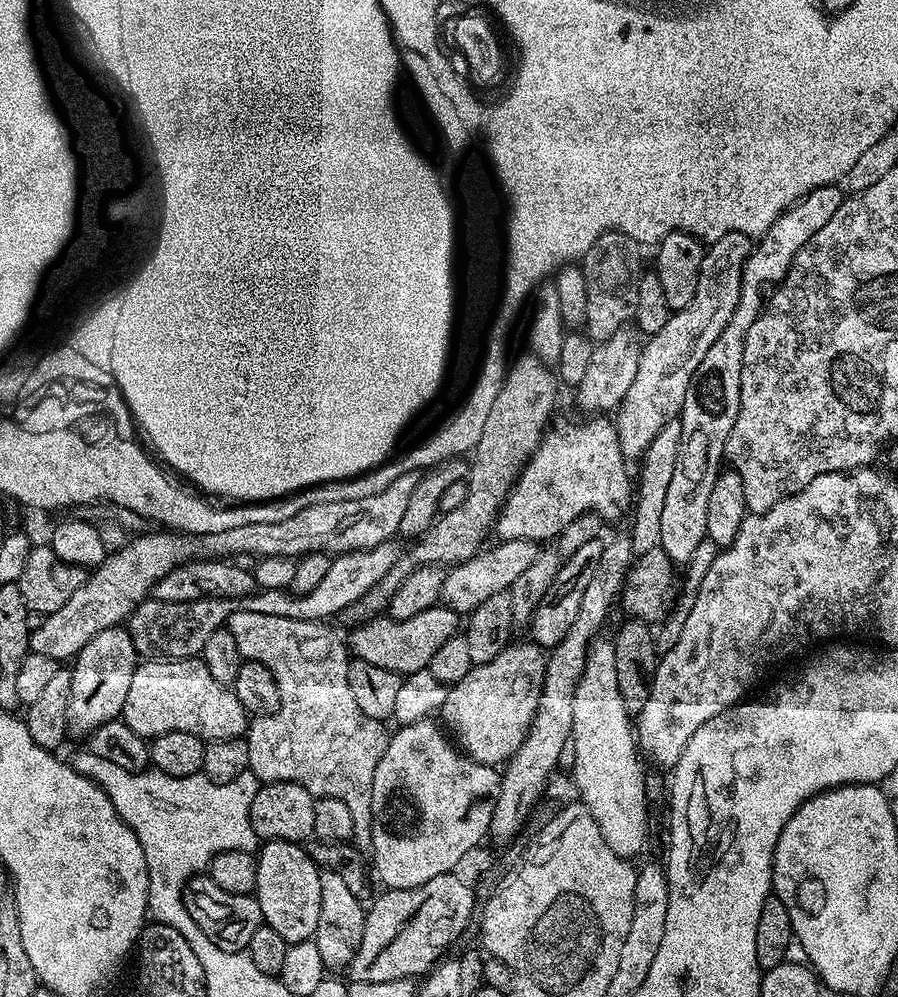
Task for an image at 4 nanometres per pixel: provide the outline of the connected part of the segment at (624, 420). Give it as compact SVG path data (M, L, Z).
M740 232L711 241L702 258L694 298L690 298L685 308L675 309L666 326L641 347L634 382L630 382L630 390L626 390L614 412L616 437L625 457L643 457L662 426L679 417L692 379L702 358L706 358L706 350L718 342L718 336L726 330L726 322L734 314L734 306L738 306L744 263L753 247L753 241Z

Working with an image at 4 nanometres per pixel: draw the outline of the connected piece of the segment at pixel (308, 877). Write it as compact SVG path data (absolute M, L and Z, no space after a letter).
M285 840L267 841L256 856L258 882L255 897L262 906L264 923L270 925L287 944L313 939L318 930L318 910L322 906L321 869L300 844Z

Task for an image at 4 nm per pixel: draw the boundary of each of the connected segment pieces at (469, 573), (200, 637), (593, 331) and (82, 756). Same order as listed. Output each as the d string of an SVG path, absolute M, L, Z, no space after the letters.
M500 540L497 545L497 548L485 547L466 562L448 568L448 577L440 591L443 607L461 614L472 613L478 605L486 602L486 598L490 598L490 594L507 592L518 579L518 574L534 562L538 551L534 540Z
M146 599L126 621L131 642L143 659L191 659L201 655L214 630L223 627L232 613L241 611L238 599L196 599L186 602L162 602Z
M621 232L605 234L592 244L592 249L582 257L582 269L586 282L586 335L589 340L599 342L610 338L625 327L636 315L638 302L638 280L641 274L641 249L631 236Z
M87 750L74 753L70 763L78 774L89 776L108 795L110 802L114 802L114 810L118 810L126 826L134 830L146 854L148 916L157 924L178 930L178 934L190 942L190 950L198 954L198 962L208 960L207 976L216 976L212 968L244 968L244 980L252 980L256 972L252 972L252 964L248 964L247 951L222 950L198 930L198 922L190 918L184 905L184 885L193 876L207 873L208 864L224 850L257 851L258 838L254 826L250 826L250 802L254 802L261 781L251 770L225 784L210 782L203 774L174 778L155 770L127 772L110 762L110 758L101 758Z

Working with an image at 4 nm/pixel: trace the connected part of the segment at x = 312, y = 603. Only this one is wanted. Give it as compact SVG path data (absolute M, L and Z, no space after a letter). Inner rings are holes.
M395 539L382 542L370 550L358 550L357 552L342 552L333 559L330 571L322 577L322 582L310 590L310 594L297 596L288 590L275 593L276 608L271 609L274 618L294 618L295 620L325 621L326 616L332 616L335 612L343 613L348 605L360 600L369 592L375 584L394 566L394 562L402 555L402 548L396 545Z

